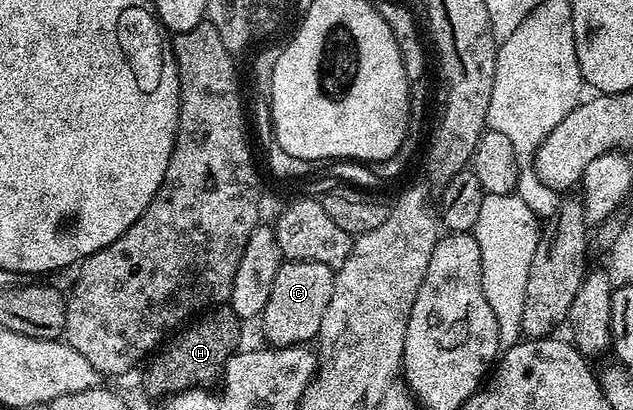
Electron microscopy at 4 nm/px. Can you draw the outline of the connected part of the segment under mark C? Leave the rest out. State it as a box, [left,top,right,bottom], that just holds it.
[259,261,334,349]

